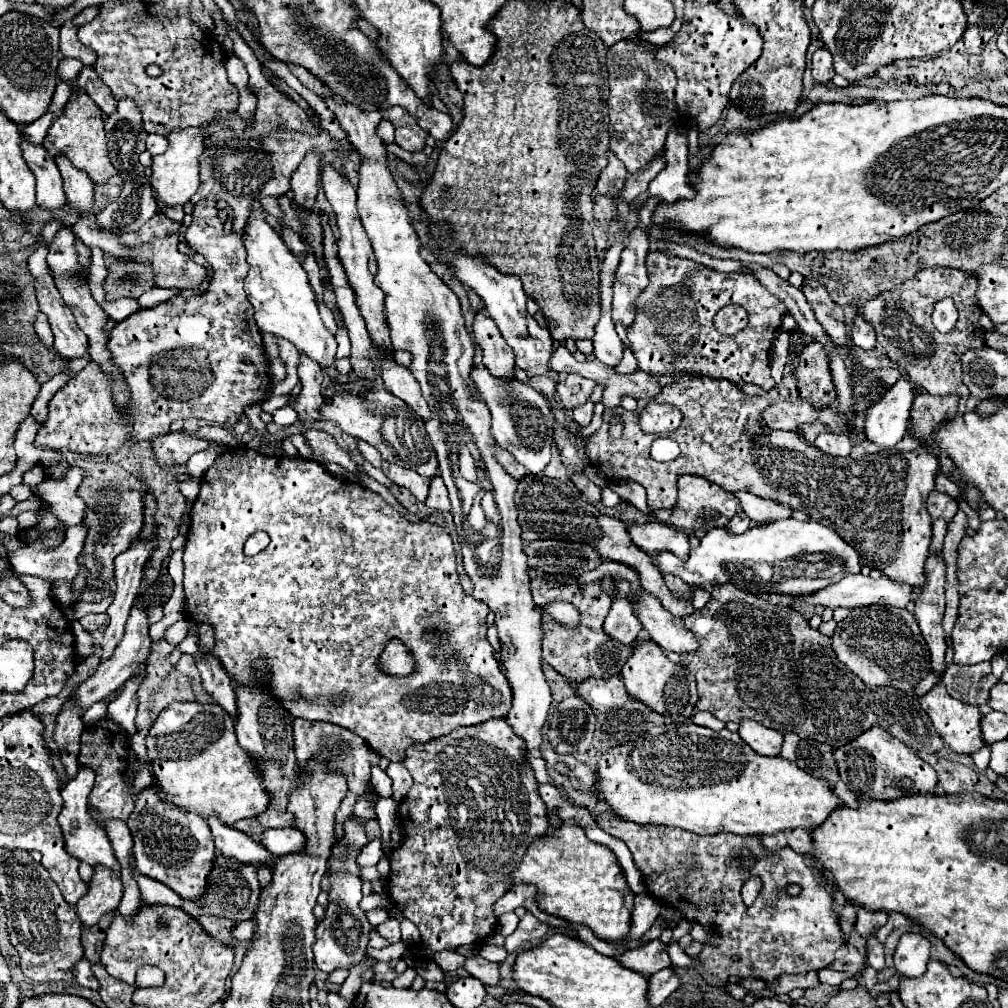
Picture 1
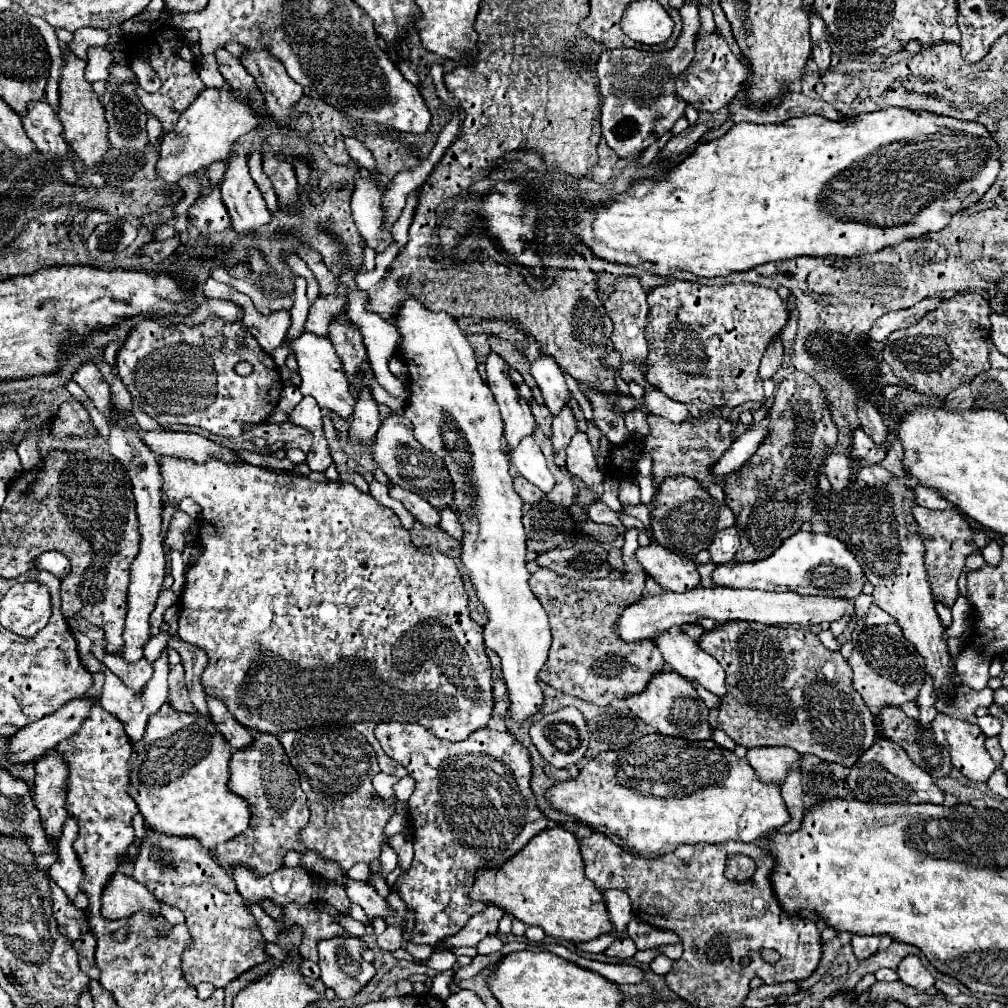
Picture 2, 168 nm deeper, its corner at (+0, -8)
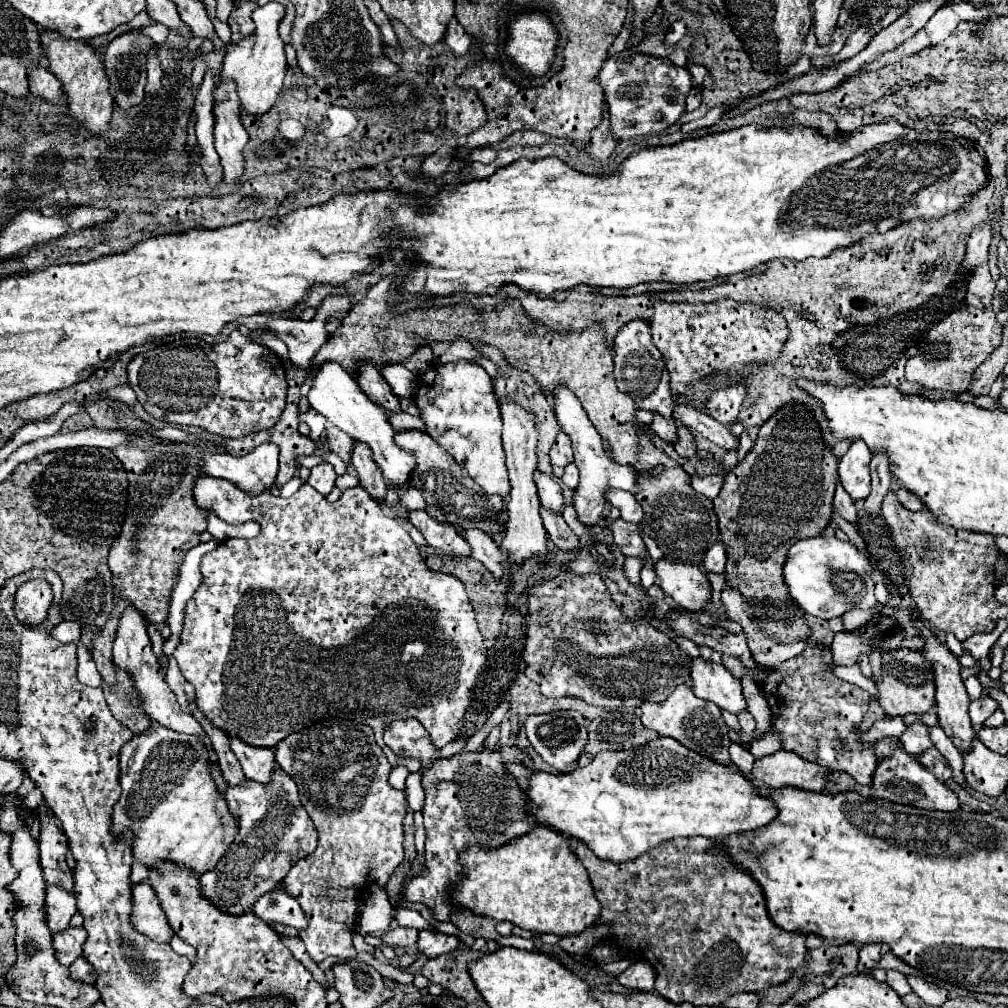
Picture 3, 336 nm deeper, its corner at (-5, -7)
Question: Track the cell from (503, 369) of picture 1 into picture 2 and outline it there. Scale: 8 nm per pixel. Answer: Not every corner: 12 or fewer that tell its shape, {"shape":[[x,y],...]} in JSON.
{"shape":[[486,360],[488,386],[500,406],[504,438],[514,450],[534,434],[530,404],[508,378],[506,360]]}

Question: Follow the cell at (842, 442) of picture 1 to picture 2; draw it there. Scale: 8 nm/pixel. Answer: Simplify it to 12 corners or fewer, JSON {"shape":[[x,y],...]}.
{"shape":[[842,452],[826,456],[824,474],[834,492],[850,482],[850,462]]}

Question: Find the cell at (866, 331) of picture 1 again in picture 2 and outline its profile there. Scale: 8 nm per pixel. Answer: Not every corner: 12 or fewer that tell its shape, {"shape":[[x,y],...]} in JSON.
{"shape":[[926,298],[920,304],[884,314],[870,330],[870,340],[882,342],[932,312],[944,298]]}

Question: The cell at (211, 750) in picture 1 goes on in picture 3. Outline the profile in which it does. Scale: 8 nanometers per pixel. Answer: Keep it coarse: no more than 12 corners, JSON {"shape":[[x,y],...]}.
{"shape":[[197,735],[121,747],[113,833],[135,859],[213,867],[239,825]]}

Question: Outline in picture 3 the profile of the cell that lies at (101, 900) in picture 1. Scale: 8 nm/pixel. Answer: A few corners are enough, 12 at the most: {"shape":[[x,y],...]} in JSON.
{"shape":[[149,883],[131,887],[133,927],[157,943],[173,931]]}

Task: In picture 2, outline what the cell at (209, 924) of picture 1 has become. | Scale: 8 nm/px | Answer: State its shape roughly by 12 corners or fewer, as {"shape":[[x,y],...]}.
{"shape":[[146,830],[132,878],[182,910],[190,986],[270,960],[234,880],[196,838]]}

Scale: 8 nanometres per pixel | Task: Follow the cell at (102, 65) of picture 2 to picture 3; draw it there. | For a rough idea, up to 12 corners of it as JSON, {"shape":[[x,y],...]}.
{"shape":[[153,23],[141,33],[157,45],[169,37],[163,23]]}

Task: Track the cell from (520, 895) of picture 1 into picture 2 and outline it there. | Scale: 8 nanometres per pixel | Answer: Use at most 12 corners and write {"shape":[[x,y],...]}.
{"shape":[[486,906],[438,948],[476,946],[496,934],[504,912]]}

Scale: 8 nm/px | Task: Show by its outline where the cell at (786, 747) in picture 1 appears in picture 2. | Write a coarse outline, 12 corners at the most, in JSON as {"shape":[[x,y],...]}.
{"shape":[[788,772],[782,798],[790,812],[780,832],[800,828],[804,816],[800,772]]}

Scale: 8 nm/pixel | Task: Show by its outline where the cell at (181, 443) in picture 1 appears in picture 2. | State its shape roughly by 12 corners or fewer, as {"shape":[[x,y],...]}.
{"shape":[[164,458],[178,636],[244,728],[458,742],[456,562],[350,482]]}

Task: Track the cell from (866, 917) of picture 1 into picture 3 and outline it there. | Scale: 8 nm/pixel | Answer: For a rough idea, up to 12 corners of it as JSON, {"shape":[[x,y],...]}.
{"shape":[[879,943],[859,949],[859,973],[873,969],[881,959]]}

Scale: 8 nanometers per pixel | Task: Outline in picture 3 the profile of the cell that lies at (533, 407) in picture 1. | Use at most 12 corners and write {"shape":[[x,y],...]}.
{"shape":[[537,471],[535,485],[547,509],[563,511],[563,489],[553,475]]}

